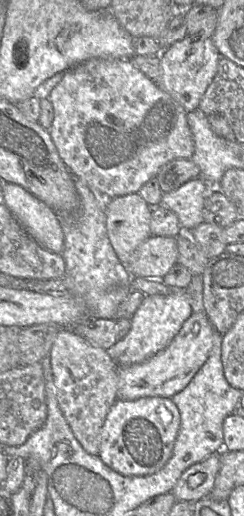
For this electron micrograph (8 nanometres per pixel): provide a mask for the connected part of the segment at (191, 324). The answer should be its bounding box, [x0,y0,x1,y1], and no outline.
[117,312,215,401]

